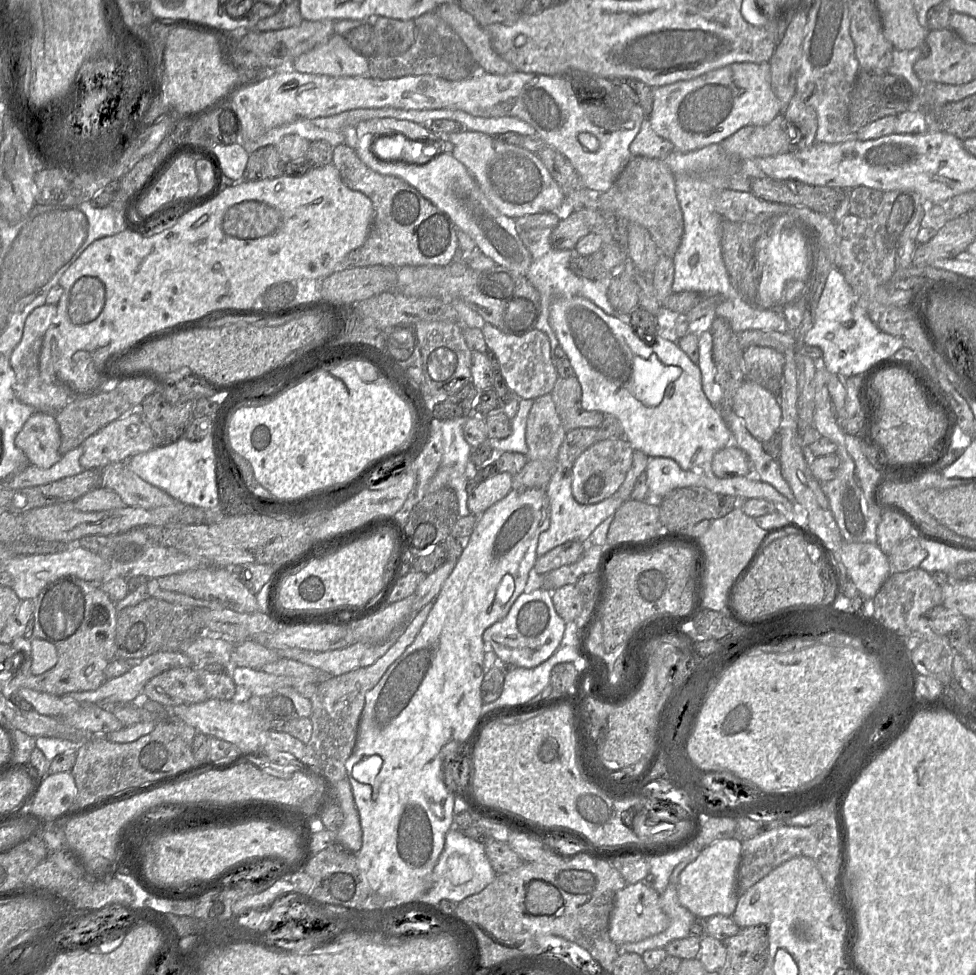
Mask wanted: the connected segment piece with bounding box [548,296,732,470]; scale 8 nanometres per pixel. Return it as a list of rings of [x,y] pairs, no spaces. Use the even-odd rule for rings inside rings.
[[[572,296],[554,299],[548,308],[548,322],[555,333],[560,346],[569,359],[575,376],[582,387],[582,407],[587,411],[599,411],[604,415],[613,415],[621,423],[623,437],[628,441],[634,450],[644,452],[650,458],[665,457],[676,461],[684,470],[698,470],[709,468],[714,455],[720,449],[732,443],[732,433],[716,406],[713,406],[707,399],[702,389],[701,371],[698,364],[691,361],[687,354],[681,350],[677,343],[670,342],[660,336],[649,336],[651,338],[642,340],[633,331],[632,325],[615,316],[606,314],[602,309],[584,297]]]

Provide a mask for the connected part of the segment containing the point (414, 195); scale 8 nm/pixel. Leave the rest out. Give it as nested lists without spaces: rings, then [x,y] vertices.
[[[345,143],[333,148],[332,164],[338,169],[343,183],[354,191],[366,195],[372,202],[375,217],[370,233],[362,246],[351,251],[338,265],[338,271],[352,267],[386,266],[400,268],[402,266],[447,266],[453,262],[459,249],[457,228],[452,220],[417,189],[405,180],[388,175],[382,175],[366,166],[357,153]]]

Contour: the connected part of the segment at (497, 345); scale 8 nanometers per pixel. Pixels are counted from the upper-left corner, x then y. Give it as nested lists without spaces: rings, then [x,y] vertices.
[[[485,323],[481,330],[487,347],[496,355],[501,374],[515,396],[535,400],[551,393],[557,381],[557,371],[552,361],[547,334],[532,330],[522,335],[511,335],[488,323]]]

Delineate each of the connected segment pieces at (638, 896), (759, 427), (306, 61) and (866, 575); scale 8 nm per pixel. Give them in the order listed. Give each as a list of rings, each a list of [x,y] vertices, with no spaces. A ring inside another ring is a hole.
[[[643,882],[627,884],[615,895],[610,915],[609,937],[617,945],[638,942],[659,934],[669,927],[669,918],[660,906],[660,894]]]
[[[745,380],[733,398],[733,412],[741,417],[749,432],[761,442],[770,440],[778,431],[781,422],[781,407],[776,395],[756,383]]]
[[[333,34],[326,42],[299,56],[290,67],[308,74],[369,77],[368,58],[352,49],[338,34]]]
[[[843,539],[841,561],[864,600],[873,599],[894,572],[877,543],[848,543]]]

